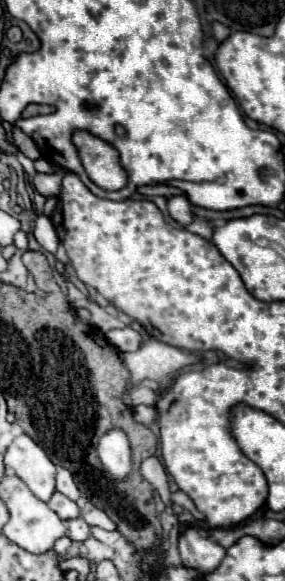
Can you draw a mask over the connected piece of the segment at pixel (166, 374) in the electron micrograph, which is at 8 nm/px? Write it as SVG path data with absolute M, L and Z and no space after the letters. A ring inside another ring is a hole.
M150 338L150 342L140 346L136 352L118 352L118 356L120 360L124 360L134 382L152 378L160 384L162 390L166 390L172 384L174 372L188 364L202 362L202 356L188 354L180 348L172 348L156 338Z

